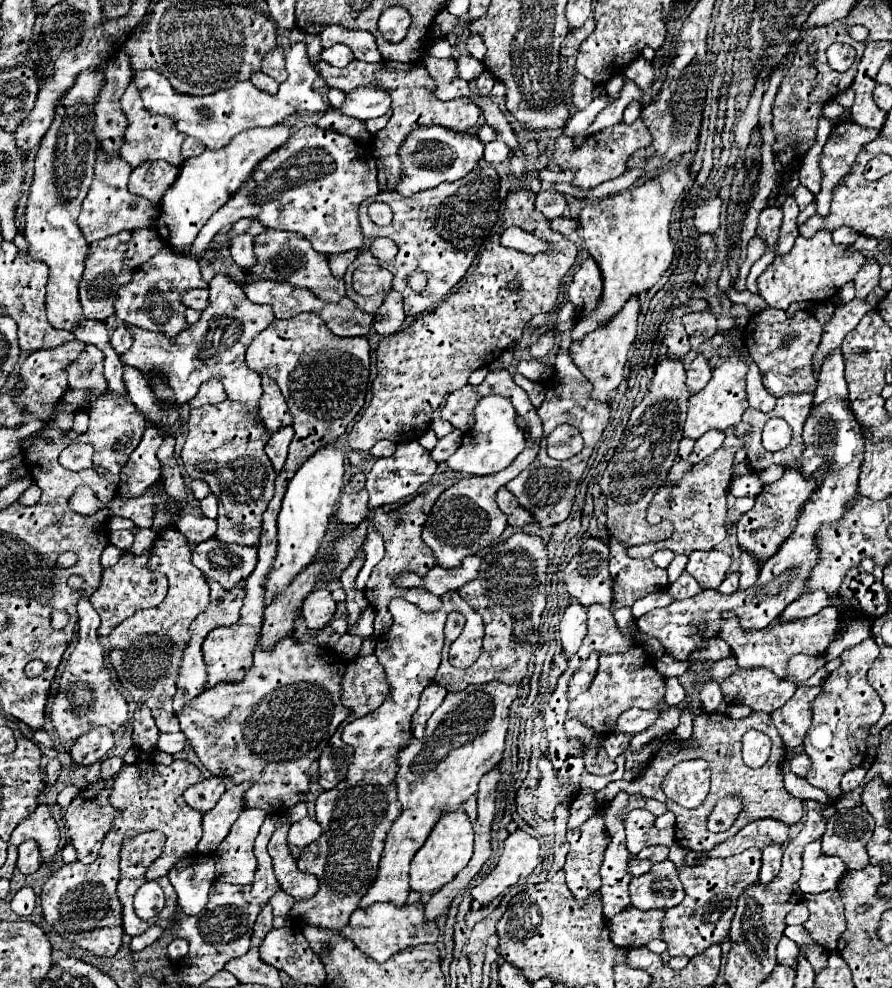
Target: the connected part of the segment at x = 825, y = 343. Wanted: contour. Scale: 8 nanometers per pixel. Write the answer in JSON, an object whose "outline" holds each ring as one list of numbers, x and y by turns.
{"outline":[[853,299,851,303,847,305,839,305,831,317,831,321,823,327,823,337,821,337,821,343,817,347,817,353,813,357,813,363,815,363,815,369,819,371,823,359,827,357,827,353,835,347,841,345,843,337,861,321,861,317,871,311,871,305,867,305,865,301,861,299]]}

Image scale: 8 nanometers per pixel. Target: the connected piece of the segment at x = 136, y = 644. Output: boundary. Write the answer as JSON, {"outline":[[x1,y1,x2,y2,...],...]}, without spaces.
{"outline":[[169,529,167,533,159,533,159,537,155,539,155,553,149,559,149,569,161,571,169,579,169,593,163,599,163,609,138,611,119,624,119,627,115,627,113,633,109,635,109,661,115,669,115,675,121,683,121,687,131,693,133,701,153,709,153,717,157,721,159,733,171,733,171,731,179,731,179,721,177,721,177,717,173,713,173,705,171,705,173,695,175,695,175,677,179,673,179,661,181,661,183,649,187,647,187,641,189,641,191,621,201,611,205,611,209,605,209,585,207,585,203,573,191,563,191,547,189,547,185,535,175,529]]}

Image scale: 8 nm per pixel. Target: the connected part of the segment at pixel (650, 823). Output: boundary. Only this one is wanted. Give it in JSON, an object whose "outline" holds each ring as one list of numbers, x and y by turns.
{"outline":[[633,809,627,813,623,821,627,831,627,849,637,855,641,849,649,845,665,845,671,847,675,841,675,830,655,829,655,815,647,809]]}

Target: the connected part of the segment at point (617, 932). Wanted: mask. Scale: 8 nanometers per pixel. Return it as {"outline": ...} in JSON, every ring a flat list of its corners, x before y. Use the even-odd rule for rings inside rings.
{"outline":[[627,907,607,921,611,941,621,949,635,949,661,937,661,921,665,911,641,911]]}

